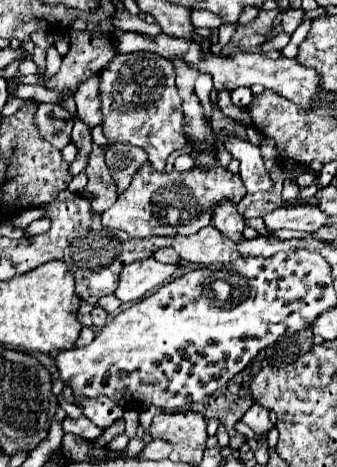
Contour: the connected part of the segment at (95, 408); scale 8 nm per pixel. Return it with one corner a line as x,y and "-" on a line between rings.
76,397
76,403
82,405
84,417
94,421
100,429
108,429
124,415
124,409
116,405
114,401
110,401
108,397
98,397
98,399
78,399

